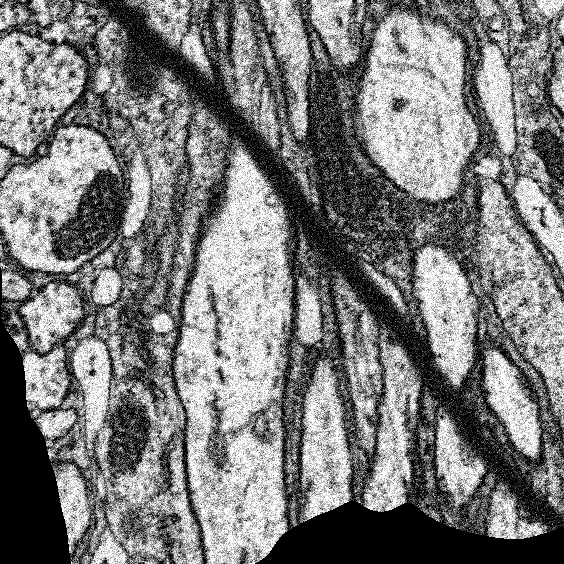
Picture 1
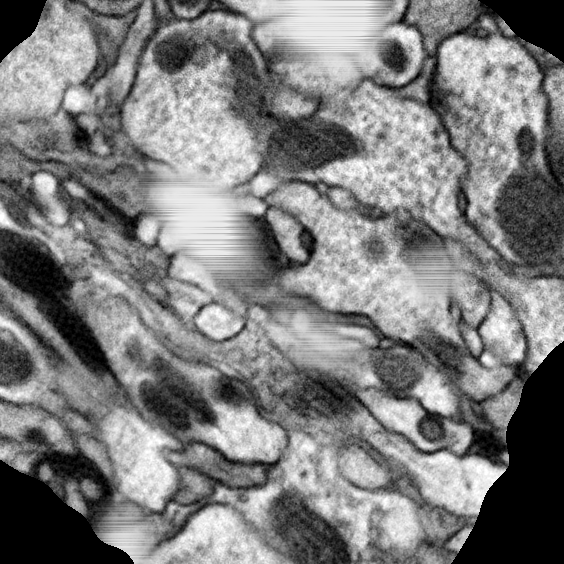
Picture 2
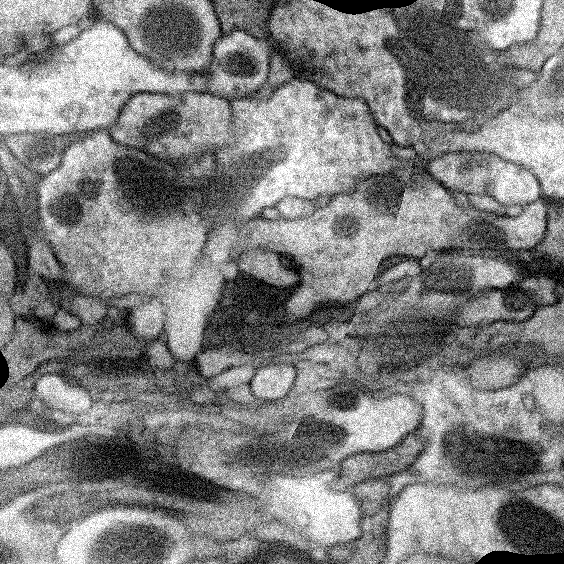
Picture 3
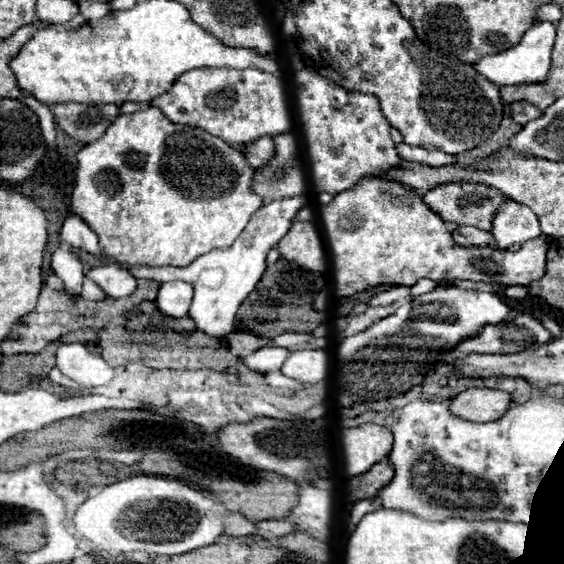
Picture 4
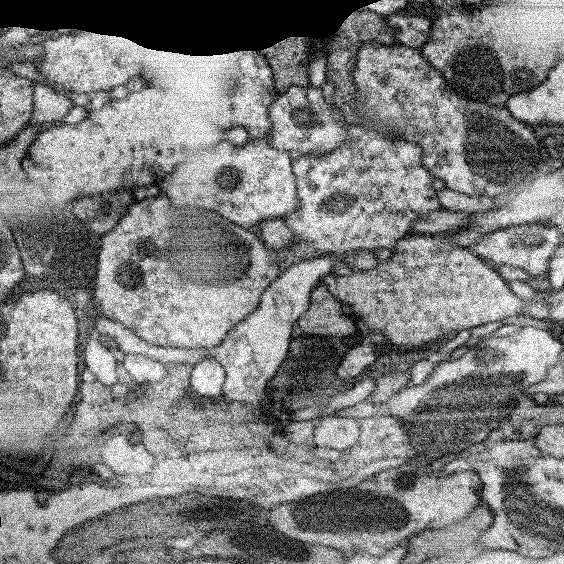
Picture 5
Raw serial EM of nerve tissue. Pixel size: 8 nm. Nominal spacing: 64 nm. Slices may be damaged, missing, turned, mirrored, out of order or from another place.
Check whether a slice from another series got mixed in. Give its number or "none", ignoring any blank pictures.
1

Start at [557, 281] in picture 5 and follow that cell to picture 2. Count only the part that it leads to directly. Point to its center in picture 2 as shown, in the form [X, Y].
[501, 330]

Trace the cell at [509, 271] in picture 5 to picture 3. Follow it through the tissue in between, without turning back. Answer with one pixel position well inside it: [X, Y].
[483, 202]

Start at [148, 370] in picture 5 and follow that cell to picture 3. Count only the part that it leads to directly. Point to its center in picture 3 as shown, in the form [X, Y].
[90, 309]

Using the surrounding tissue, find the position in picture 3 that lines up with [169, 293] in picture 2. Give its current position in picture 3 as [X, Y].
[216, 390]

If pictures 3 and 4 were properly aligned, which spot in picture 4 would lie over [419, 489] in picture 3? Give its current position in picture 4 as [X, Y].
[377, 520]

